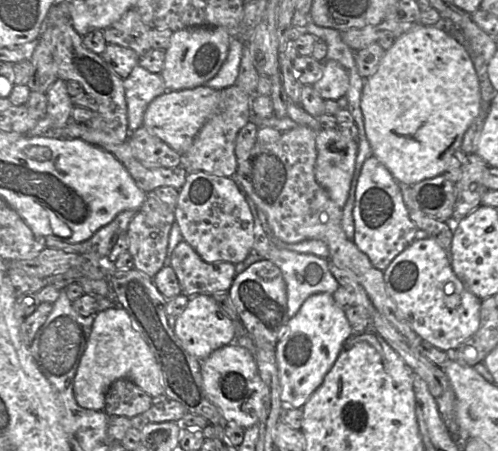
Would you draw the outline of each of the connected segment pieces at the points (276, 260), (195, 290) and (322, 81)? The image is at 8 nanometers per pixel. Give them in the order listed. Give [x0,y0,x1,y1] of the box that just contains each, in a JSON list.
[[235,183,339,318],[170,239,236,297],[312,60,349,101]]

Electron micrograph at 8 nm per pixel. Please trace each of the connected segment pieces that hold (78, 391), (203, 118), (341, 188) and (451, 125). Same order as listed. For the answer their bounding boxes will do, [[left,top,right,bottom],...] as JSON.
[[73,306,164,411],[143,86,220,154],[315,128,358,208],[361,24,480,185]]

